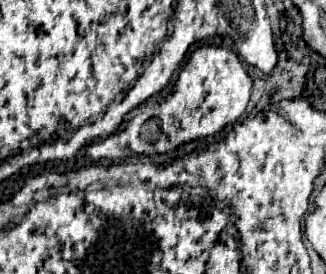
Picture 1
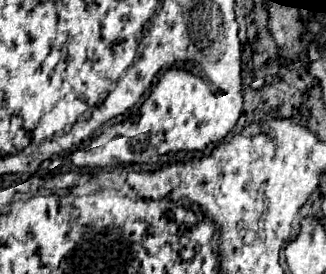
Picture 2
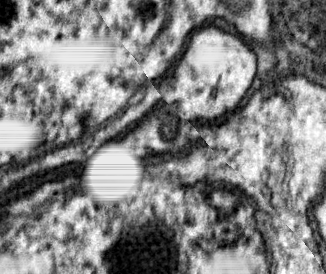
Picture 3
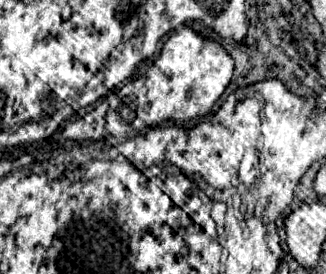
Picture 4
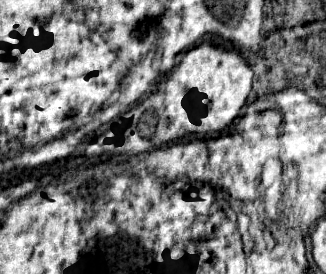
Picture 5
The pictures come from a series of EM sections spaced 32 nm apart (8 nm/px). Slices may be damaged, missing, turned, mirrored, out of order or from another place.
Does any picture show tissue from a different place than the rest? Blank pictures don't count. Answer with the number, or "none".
none

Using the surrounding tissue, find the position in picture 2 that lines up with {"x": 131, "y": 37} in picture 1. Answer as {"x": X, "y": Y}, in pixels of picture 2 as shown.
{"x": 103, "y": 56}

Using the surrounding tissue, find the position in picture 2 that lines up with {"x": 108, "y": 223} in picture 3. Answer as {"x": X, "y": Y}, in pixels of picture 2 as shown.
{"x": 67, "y": 227}

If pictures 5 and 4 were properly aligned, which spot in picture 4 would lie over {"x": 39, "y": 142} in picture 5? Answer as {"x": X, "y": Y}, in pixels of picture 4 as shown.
{"x": 17, "y": 123}

